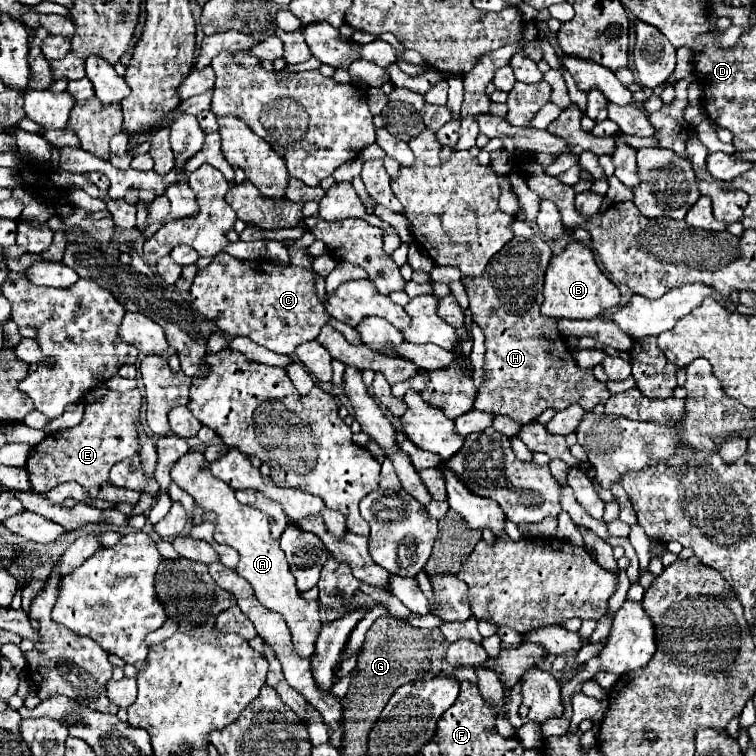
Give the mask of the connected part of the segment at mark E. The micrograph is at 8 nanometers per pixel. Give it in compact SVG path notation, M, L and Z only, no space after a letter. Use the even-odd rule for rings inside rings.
M137 388L129 392L109 390L101 400L87 406L83 422L79 426L47 434L35 448L31 448L25 462L31 490L49 492L59 484L77 482L83 488L87 488L89 496L97 500L131 502L131 504L139 502L139 492L127 488L113 488L109 482L111 466L139 452L139 442L135 434L139 408L141 408L141 392Z

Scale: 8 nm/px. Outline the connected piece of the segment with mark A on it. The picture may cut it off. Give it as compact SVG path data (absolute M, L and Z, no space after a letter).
M197 450L187 452L171 468L171 478L181 490L185 490L195 500L195 510L193 510L193 524L195 526L203 522L205 512L215 512L215 516L217 516L215 542L227 544L239 552L241 560L239 560L239 566L235 568L237 574L253 586L253 592L263 606L267 606L273 612L279 612L285 618L285 622L293 634L293 644L295 644L297 654L301 658L313 658L315 640L317 640L319 628L321 628L319 606L315 600L303 600L301 598L301 594L295 586L295 578L289 572L285 554L279 548L279 542L273 540L273 536L269 532L267 514L263 514L257 508L239 504L235 498L235 492L229 486L225 486L225 484L219 486L219 480L211 474L209 462Z

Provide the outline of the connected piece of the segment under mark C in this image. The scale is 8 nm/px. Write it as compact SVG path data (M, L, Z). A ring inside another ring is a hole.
M225 252L217 254L207 268L199 270L191 286L191 300L201 314L229 336L247 336L287 356L295 352L297 344L315 340L331 318L319 302L311 268L279 266L263 258L239 260Z

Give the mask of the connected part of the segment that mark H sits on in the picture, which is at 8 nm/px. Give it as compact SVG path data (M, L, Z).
M515 236L503 250L499 250L483 274L479 278L465 278L467 294L471 296L469 308L473 312L473 320L483 328L485 332L485 374L483 384L479 388L479 396L475 400L477 410L489 410L493 414L503 414L513 418L519 424L537 420L539 414L543 414L547 408L565 410L571 404L579 404L585 412L591 412L597 404L605 404L611 396L609 388L593 376L593 370L581 370L577 362L573 360L569 346L565 342L565 336L557 330L557 320L547 318L539 312L539 306L543 304L543 280L545 270L551 260L551 248L541 236L533 238L521 238Z

